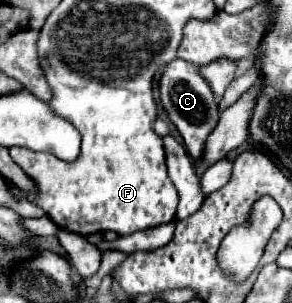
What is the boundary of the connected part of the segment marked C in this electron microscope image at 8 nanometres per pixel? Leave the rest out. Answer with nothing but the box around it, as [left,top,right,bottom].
[159,58,219,160]

